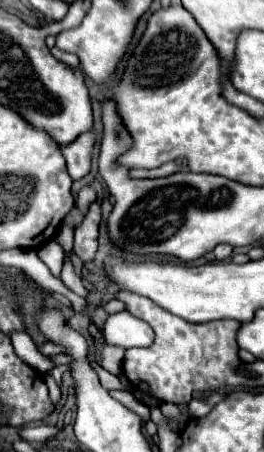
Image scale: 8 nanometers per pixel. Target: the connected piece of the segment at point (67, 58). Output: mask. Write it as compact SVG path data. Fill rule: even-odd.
M52 47L52 55L54 55L56 59L60 59L62 63L70 65L70 67L78 67L78 65L80 65L80 61L78 61L78 57L76 57L74 53L66 53L66 51L60 51L58 47Z

